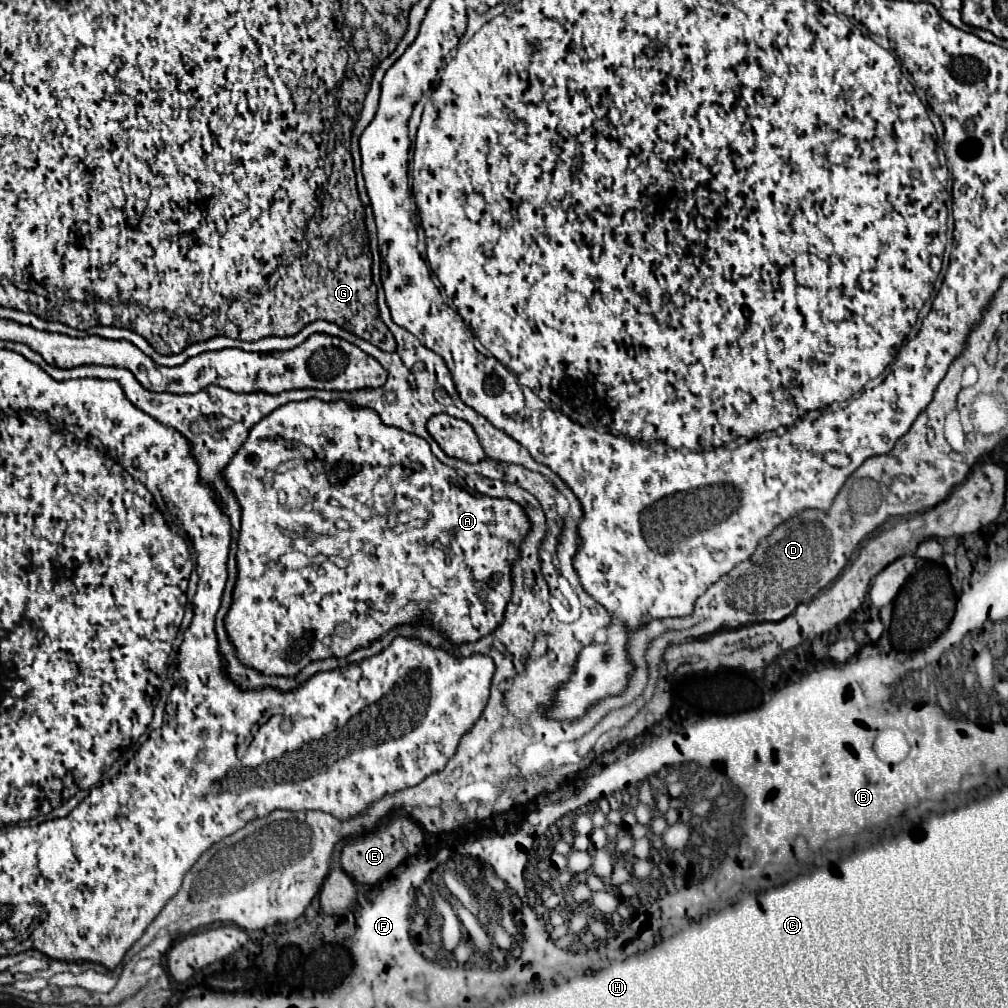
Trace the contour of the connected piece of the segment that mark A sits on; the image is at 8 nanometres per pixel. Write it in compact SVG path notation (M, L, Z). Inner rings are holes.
M308 399L286 403L252 427L248 439L224 467L222 477L232 489L242 511L242 527L236 553L238 577L232 591L232 605L224 617L226 633L242 665L256 669L262 675L296 677L308 663L328 659L332 655L344 659L352 651L372 645L398 625L416 625L428 621L452 645L474 643L502 625L506 603L512 597L512 567L520 557L520 545L524 537L532 529L530 517L512 499L470 495L464 491L456 481L456 478L460 478L456 470L440 463L432 455L426 439L400 431L398 427L384 425L376 411L370 407L354 407L344 399ZM302 445L314 451L317 481L326 480L324 482L327 484L323 487L334 491L324 493L330 497L324 499L326 505L318 505L322 511L316 511L320 514L317 515L317 523L314 519L314 525L312 521L306 523L302 519L304 511L300 513L296 505L296 511L288 511L288 507L278 503L278 479L274 479L272 487L266 487L264 483L266 473L276 469L280 463L302 459ZM406 461L418 461L424 471L408 469ZM337 463L351 463L356 469L348 479L334 485L329 482L324 470ZM382 507L392 511L388 515L388 525L382 523L386 521L386 513L382 513L386 509ZM286 551L348 557L350 565L332 567L332 563L326 560L321 567L313 565L302 569L287 569L278 563L278 557ZM482 589L488 589L486 599L482 599L478 593ZM324 637L332 639L328 647L324 645Z

